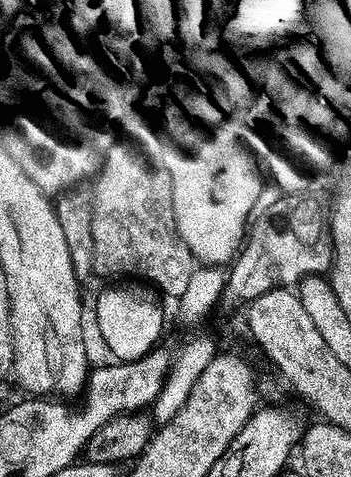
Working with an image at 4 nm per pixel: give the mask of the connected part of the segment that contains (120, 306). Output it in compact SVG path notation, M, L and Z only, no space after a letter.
M143 285L132 286L109 287L95 301L97 329L118 362L136 361L150 353L160 342L158 339L163 331L163 311L158 306L160 298L156 292Z

